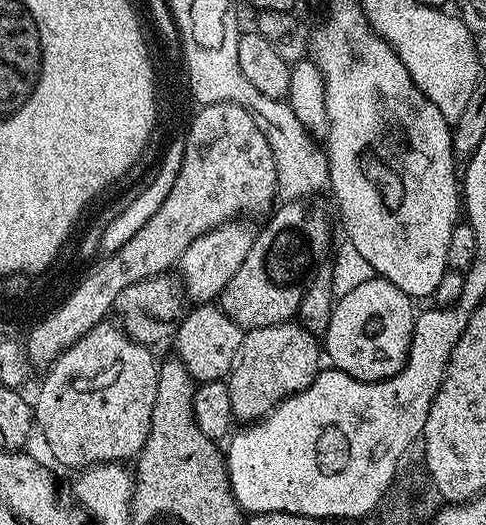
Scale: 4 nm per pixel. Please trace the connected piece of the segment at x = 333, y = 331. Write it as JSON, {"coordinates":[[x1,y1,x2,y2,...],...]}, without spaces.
{"coordinates":[[373,277,370,281,362,281,350,293,339,296,333,302,332,316,328,319,328,328,322,333,322,347,335,370,346,373,358,381,380,383,397,375,408,362,408,350,412,344,412,324,414,322,413,300,408,298,398,285,390,281]]}

